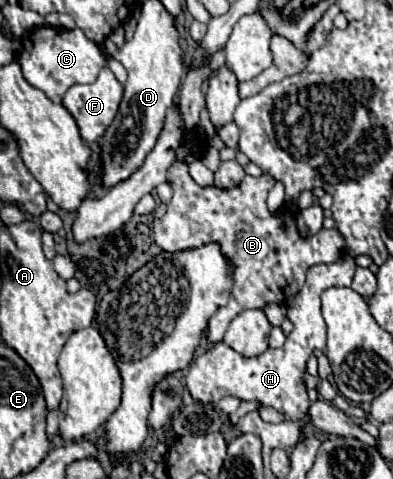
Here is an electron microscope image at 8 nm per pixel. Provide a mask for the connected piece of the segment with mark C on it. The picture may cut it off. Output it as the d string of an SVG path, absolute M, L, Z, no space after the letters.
M50 25L38 27L24 35L18 63L22 67L24 79L46 93L48 99L54 103L60 103L64 93L78 83L94 83L98 79L98 73L108 61L104 59L100 47L88 39L80 29L56 29Z

